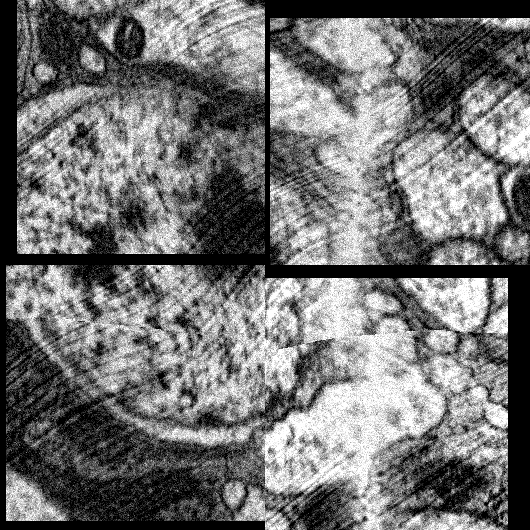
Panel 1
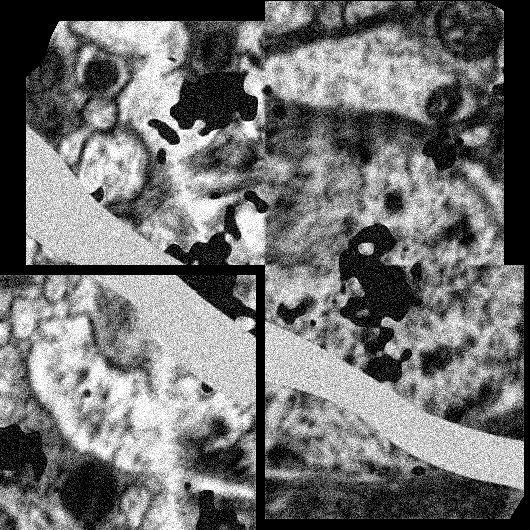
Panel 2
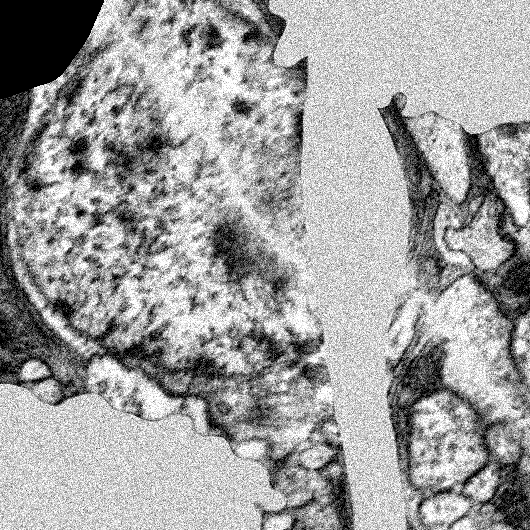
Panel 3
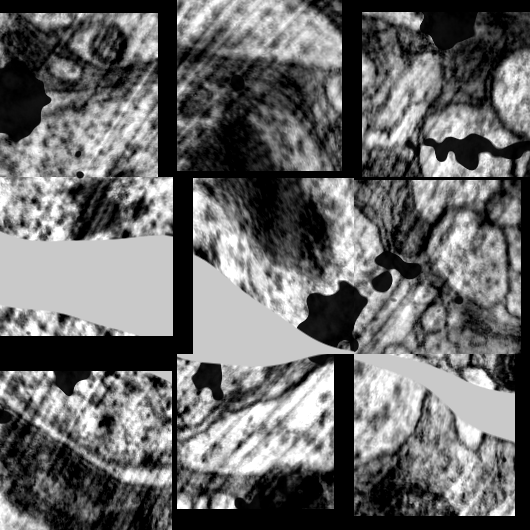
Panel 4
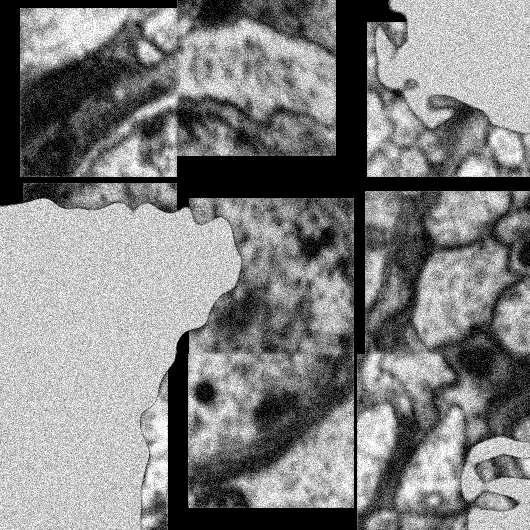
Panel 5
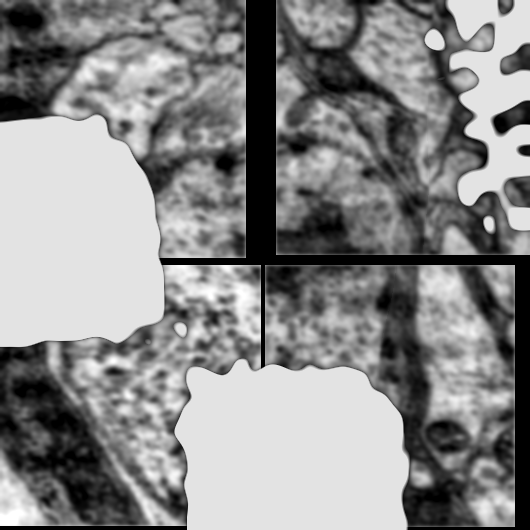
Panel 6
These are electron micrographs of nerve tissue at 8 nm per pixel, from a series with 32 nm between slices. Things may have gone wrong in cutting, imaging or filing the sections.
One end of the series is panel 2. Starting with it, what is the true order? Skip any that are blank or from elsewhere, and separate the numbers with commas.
2, 5, 3, 6, 1, 4

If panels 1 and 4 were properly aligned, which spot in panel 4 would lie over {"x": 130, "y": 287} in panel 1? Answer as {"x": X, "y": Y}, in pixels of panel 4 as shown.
{"x": 130, "y": 215}

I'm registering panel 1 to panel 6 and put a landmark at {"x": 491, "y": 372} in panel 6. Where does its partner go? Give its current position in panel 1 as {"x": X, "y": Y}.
{"x": 209, "y": 3}

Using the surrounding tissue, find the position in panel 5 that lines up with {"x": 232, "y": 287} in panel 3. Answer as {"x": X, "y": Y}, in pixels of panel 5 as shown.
{"x": 264, "y": 277}

